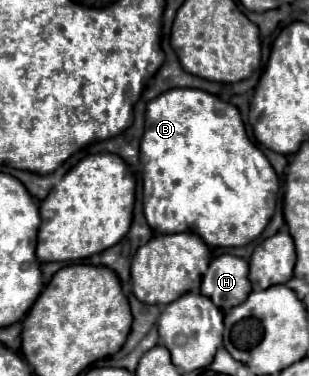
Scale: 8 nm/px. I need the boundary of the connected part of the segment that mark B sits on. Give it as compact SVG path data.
M173 88L169 92L163 92L155 100L151 100L147 104L147 112L145 112L145 132L141 138L141 150L139 152L141 152L141 164L143 164L143 210L145 210L145 218L147 218L149 226L155 232L161 232L161 234L193 232L193 234L201 236L205 240L205 244L209 244L209 246L221 246L221 248L245 246L245 244L253 242L265 230L267 222L271 220L271 216L275 212L279 180L277 180L273 166L269 164L265 154L247 138L239 110L231 102L225 102L225 100L221 100L209 92L195 90L195 88Z

